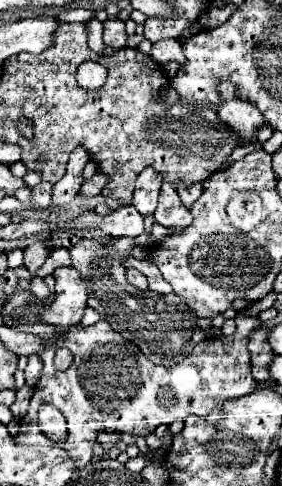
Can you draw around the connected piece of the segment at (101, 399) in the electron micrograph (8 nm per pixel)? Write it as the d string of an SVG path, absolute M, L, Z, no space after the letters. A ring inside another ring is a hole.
M236 315L236 331L230 337L216 337L216 339L204 339L198 347L198 351L190 353L182 363L176 363L172 367L160 367L152 365L142 351L132 343L120 337L108 321L98 321L90 327L70 327L64 341L58 341L56 345L40 351L40 359L44 363L42 375L36 383L28 415L36 415L36 409L42 403L50 403L62 411L68 423L68 437L64 443L60 443L62 449L68 451L68 455L76 461L76 467L82 469L92 459L92 447L90 443L96 439L96 433L100 431L116 431L116 433L130 433L146 437L152 433L158 425L170 425L174 419L186 419L188 415L206 417L212 413L212 409L218 409L226 399L238 399L242 395L252 393L256 389L256 381L250 375L250 353L248 353L248 337L254 329L260 327L258 315ZM58 347L68 347L74 353L74 361L68 371L58 371L54 367L54 353Z

